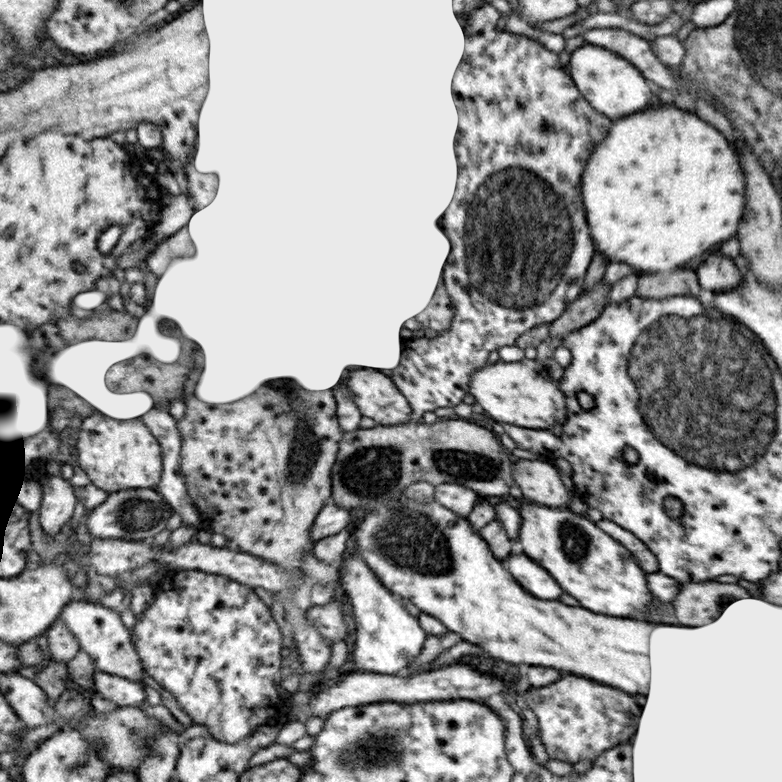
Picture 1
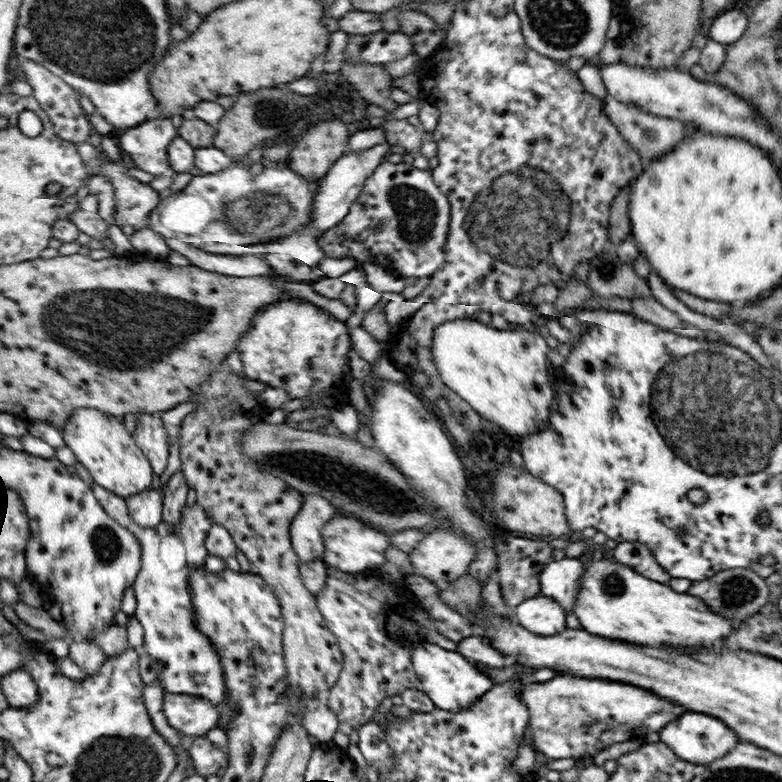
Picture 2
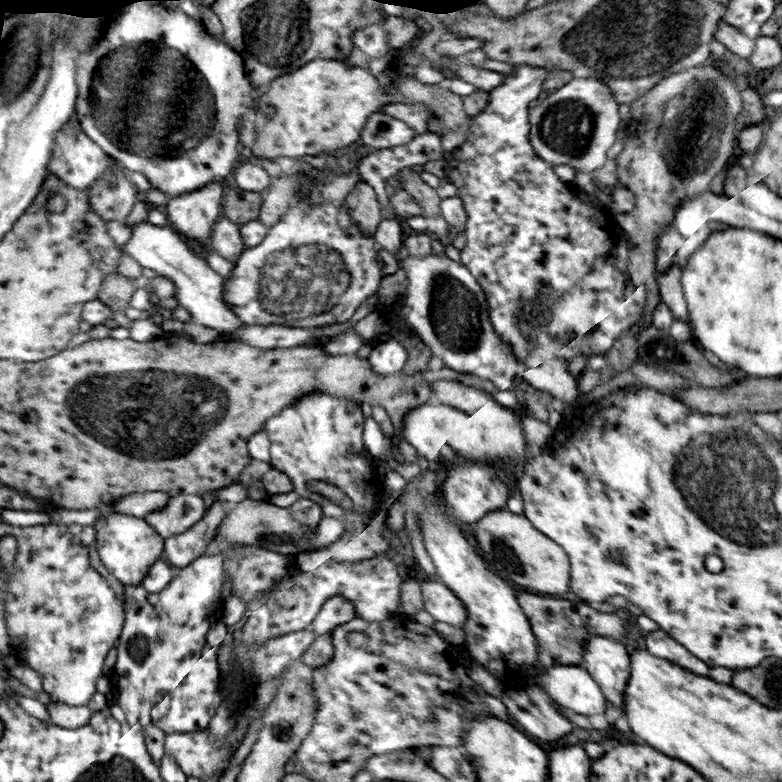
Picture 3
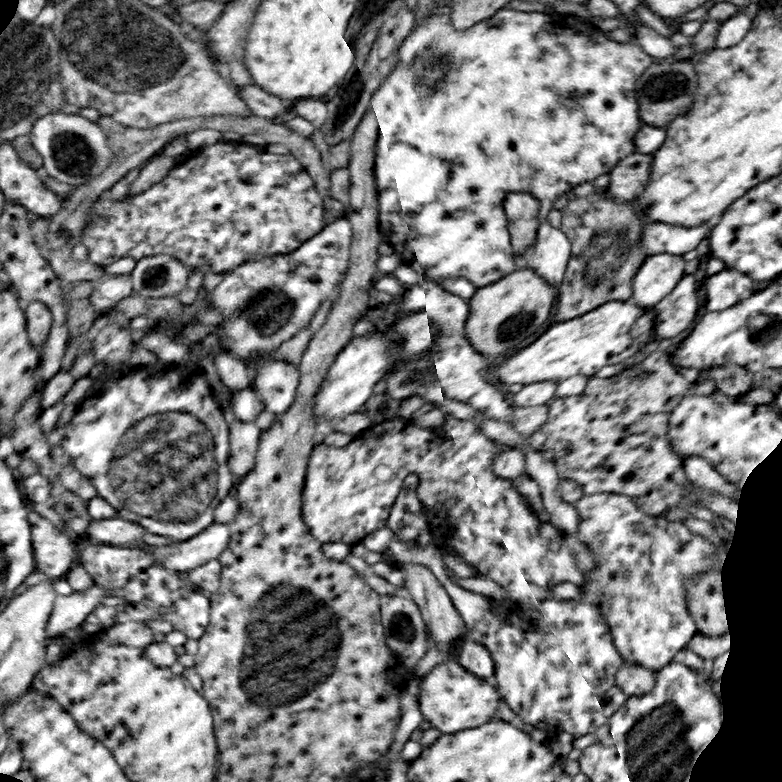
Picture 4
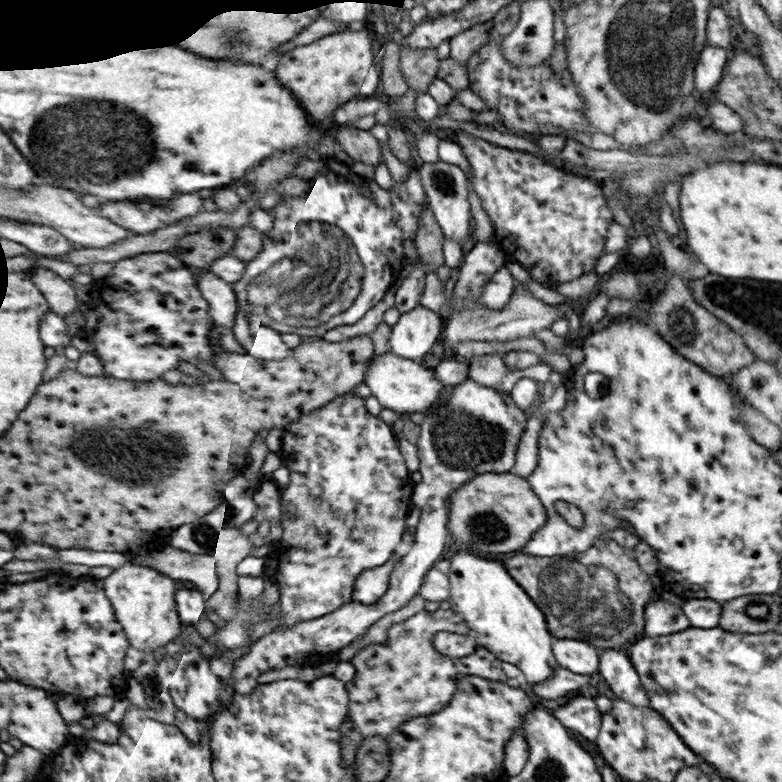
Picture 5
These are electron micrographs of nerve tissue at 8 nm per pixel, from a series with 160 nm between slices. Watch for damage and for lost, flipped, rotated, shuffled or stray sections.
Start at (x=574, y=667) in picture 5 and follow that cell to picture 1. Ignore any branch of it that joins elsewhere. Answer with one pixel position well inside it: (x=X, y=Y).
(x=529, y=574)

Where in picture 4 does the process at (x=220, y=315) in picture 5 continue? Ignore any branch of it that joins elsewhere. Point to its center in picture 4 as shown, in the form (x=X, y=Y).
(x=115, y=531)

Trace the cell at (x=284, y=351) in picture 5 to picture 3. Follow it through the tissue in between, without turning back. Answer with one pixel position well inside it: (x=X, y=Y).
(x=159, y=249)

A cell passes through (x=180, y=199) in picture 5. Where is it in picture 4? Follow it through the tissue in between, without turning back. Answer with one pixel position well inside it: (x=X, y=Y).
(x=54, y=548)

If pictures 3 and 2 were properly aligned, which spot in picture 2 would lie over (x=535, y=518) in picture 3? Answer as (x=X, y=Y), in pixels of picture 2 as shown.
(x=536, y=461)

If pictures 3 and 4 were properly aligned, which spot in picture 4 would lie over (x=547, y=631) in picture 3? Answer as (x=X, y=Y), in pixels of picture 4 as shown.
(x=593, y=299)

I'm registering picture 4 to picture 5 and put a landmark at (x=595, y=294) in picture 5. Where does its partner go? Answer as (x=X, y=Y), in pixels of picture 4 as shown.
(x=325, y=187)

